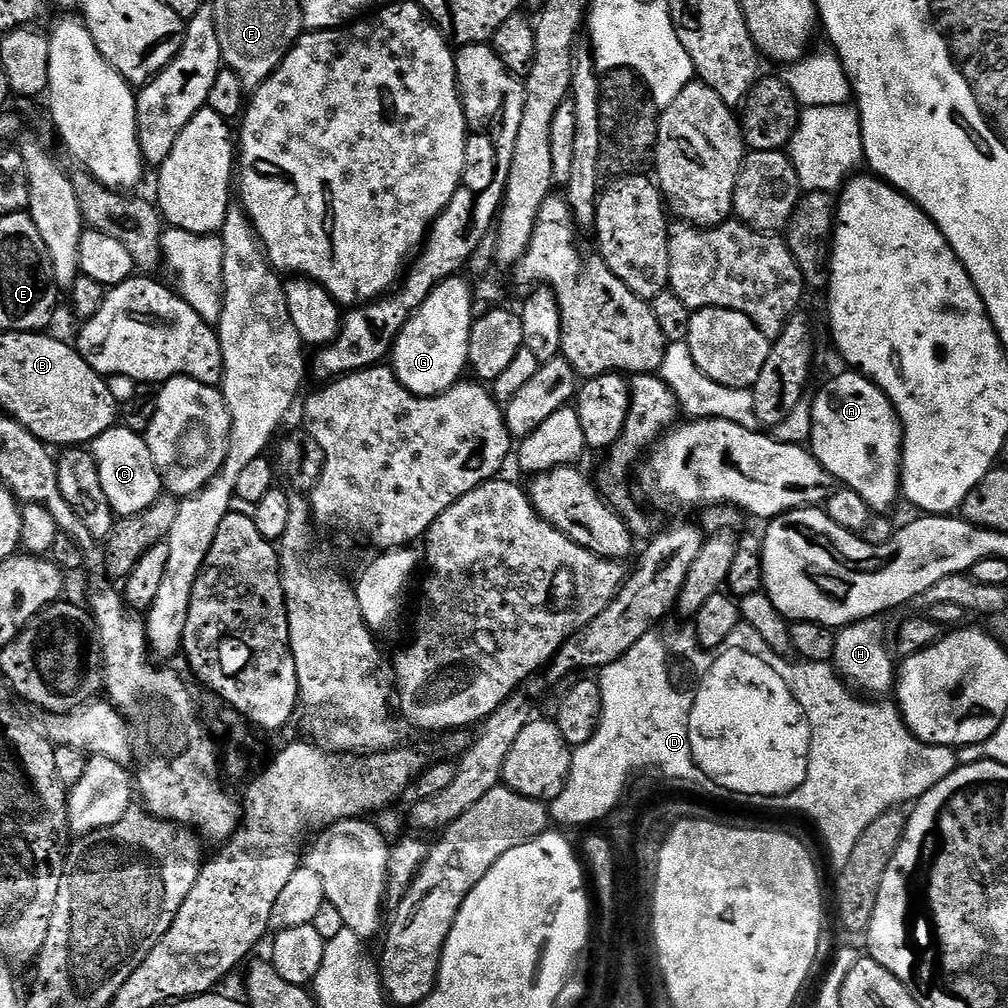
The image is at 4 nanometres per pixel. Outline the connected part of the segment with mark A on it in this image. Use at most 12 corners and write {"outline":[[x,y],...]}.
{"outline":[[844,373],[812,409],[810,451],[884,514],[904,430],[882,389]]}

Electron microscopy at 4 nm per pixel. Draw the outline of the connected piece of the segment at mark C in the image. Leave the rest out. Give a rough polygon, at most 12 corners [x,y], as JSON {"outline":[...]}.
{"outline":[[103,432],[90,448],[117,517],[160,499],[160,471],[141,433]]}

